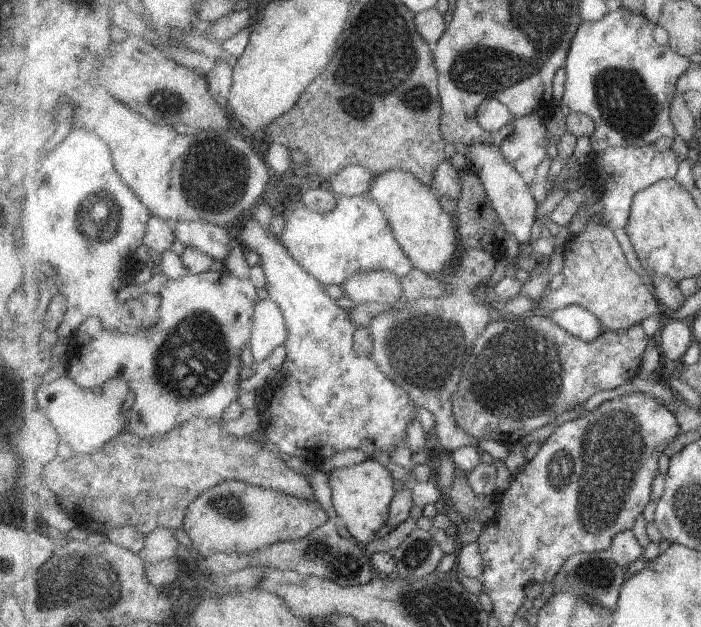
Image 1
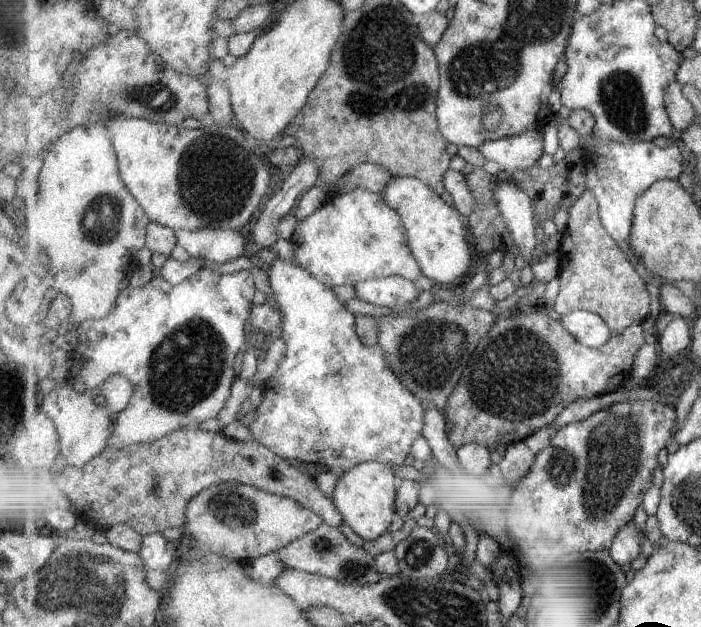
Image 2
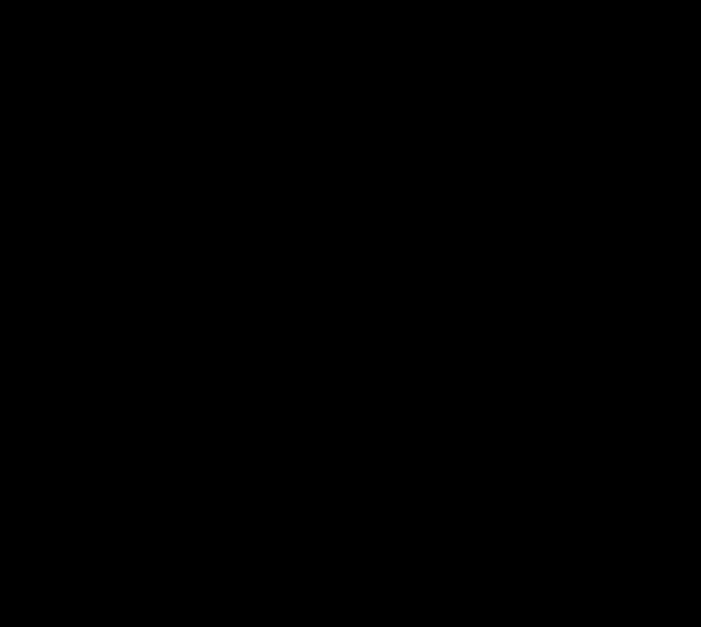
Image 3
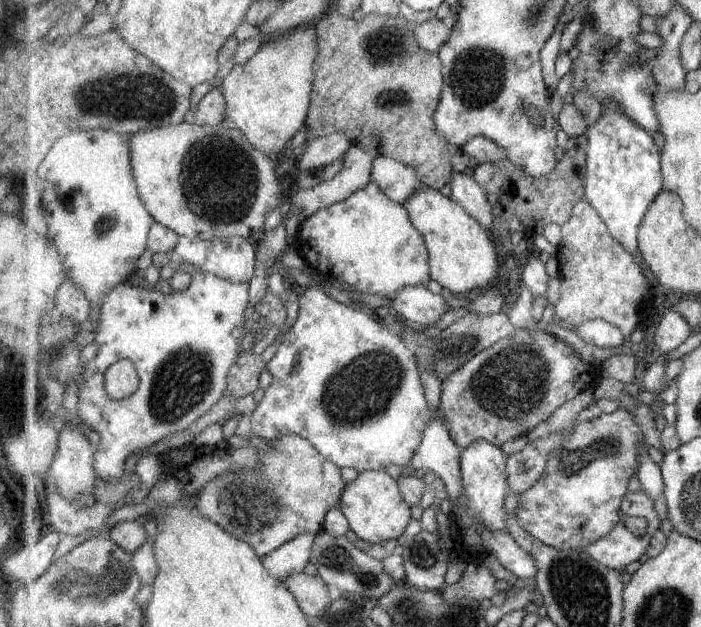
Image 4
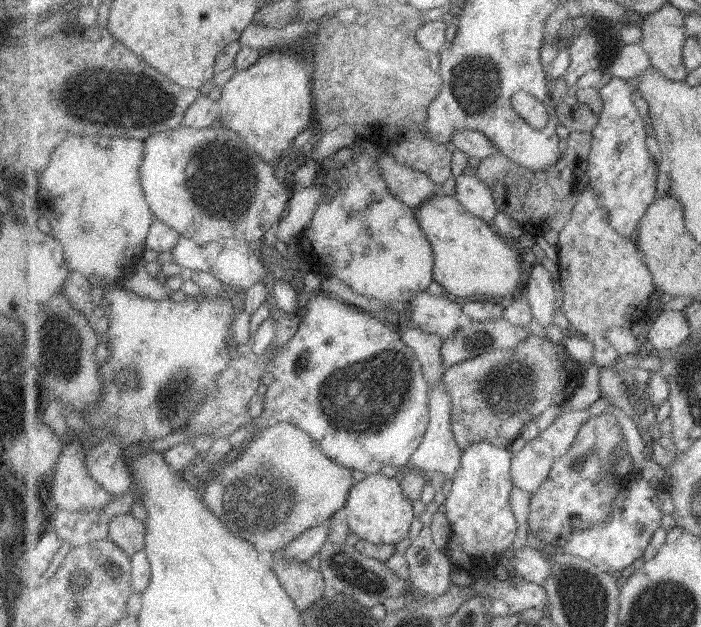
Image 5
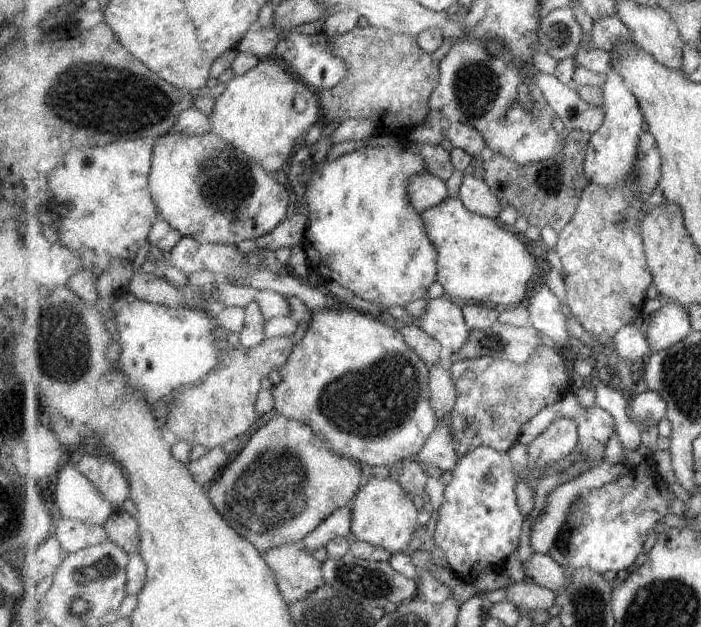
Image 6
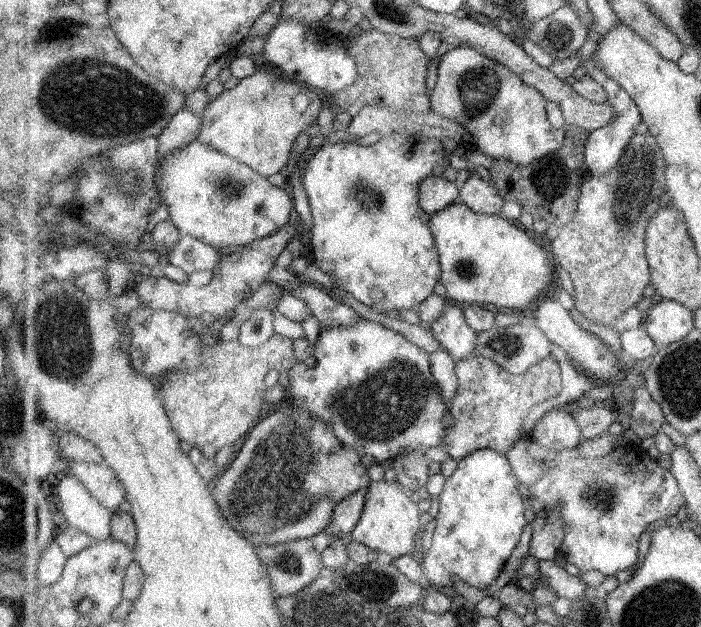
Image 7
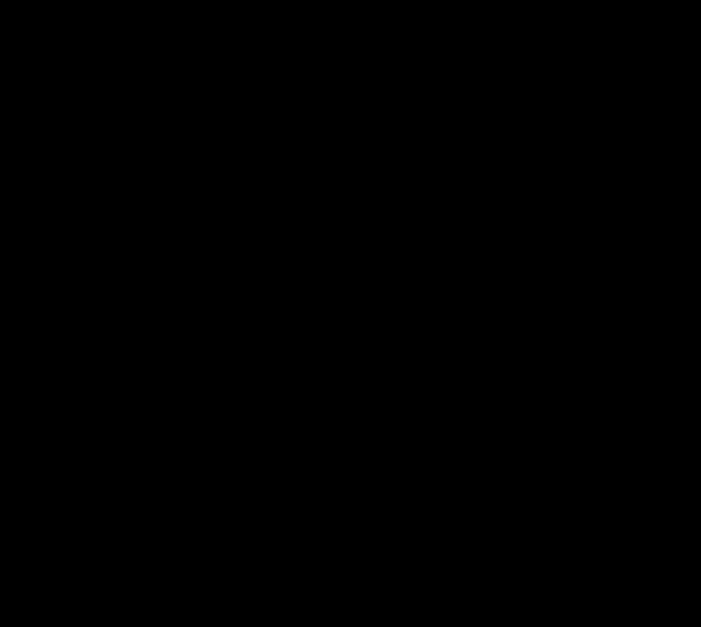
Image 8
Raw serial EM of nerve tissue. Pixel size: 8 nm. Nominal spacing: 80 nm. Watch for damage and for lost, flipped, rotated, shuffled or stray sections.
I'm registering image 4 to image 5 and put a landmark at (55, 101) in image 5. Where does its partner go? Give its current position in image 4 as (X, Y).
(55, 101)

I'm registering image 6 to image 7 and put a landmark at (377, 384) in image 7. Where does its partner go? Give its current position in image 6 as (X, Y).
(377, 384)

